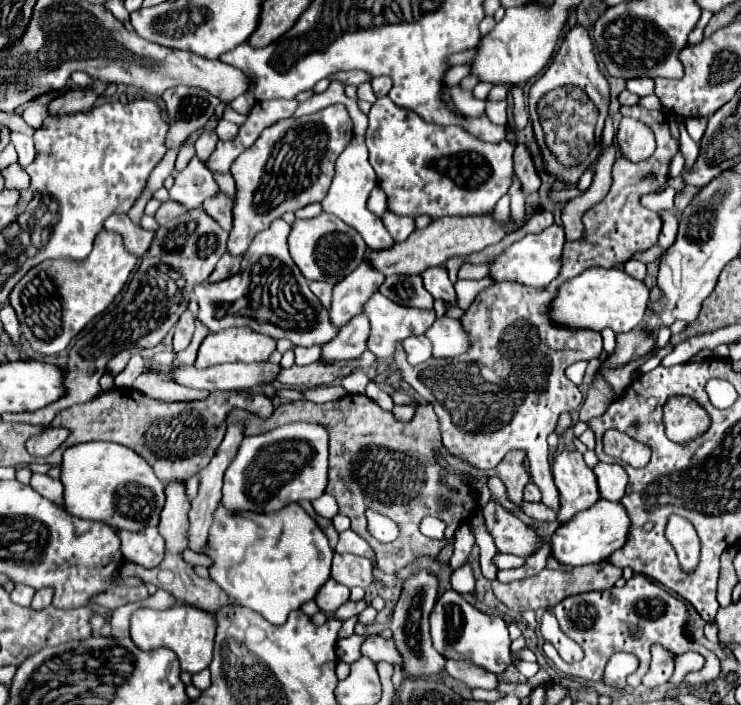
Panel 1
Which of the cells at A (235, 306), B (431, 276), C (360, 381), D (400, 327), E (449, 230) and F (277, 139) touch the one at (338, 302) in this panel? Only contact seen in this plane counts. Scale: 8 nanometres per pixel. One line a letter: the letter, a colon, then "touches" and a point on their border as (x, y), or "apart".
A: touches (330, 320)
B: apart
C: apart
D: touches (366, 301)
E: touches (374, 267)
F: apart

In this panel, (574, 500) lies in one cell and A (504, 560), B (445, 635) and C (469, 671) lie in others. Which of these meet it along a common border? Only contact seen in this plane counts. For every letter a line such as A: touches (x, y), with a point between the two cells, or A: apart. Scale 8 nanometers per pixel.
A: apart
B: apart
C: apart

